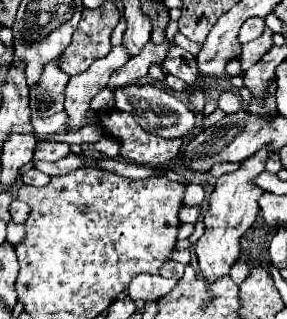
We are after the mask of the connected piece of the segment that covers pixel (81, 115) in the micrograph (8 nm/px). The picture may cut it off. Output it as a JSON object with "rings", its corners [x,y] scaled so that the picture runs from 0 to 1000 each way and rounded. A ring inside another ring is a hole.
{"rings":[[[401,144],[373,182],[352,182],[310,207],[310,219],[254,238],[233,263],[226,351],[240,364],[240,414],[303,395],[303,351],[317,345],[317,307],[338,301],[380,257],[387,232],[449,188],[449,157],[436,144]]]}

